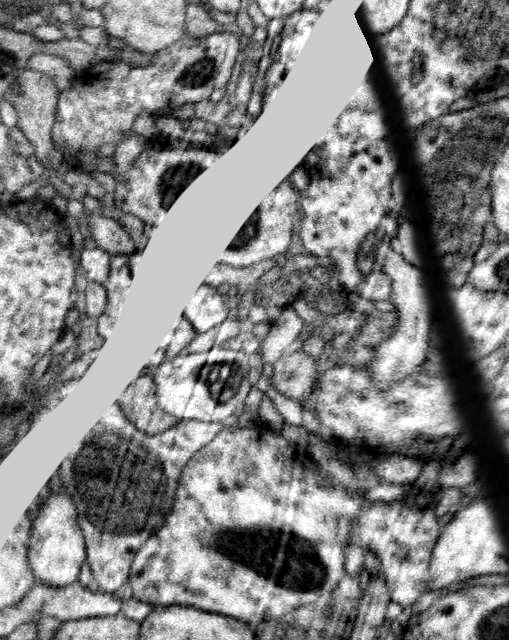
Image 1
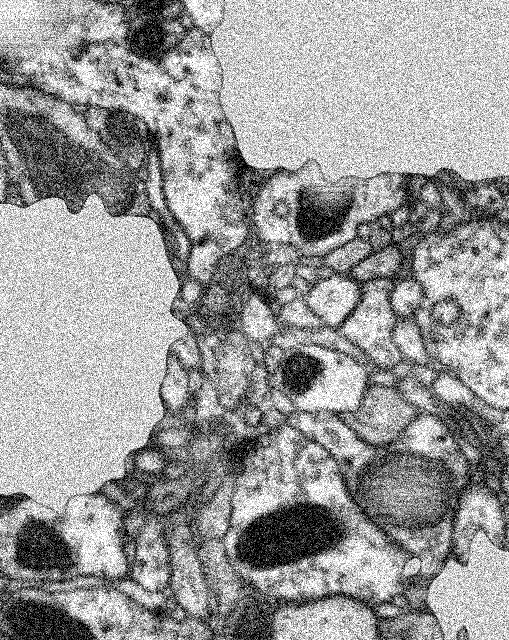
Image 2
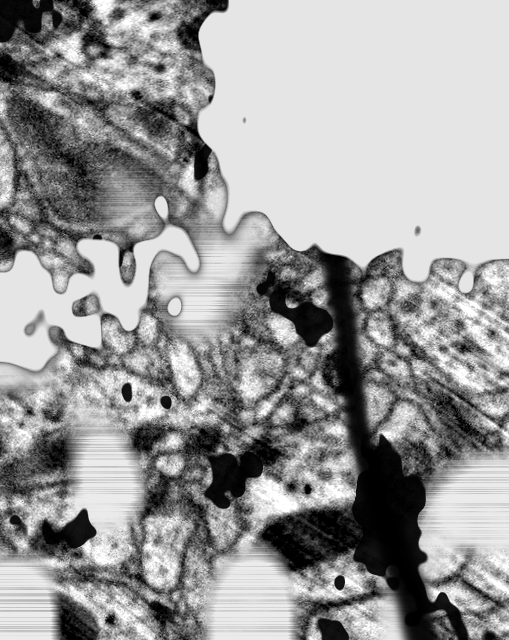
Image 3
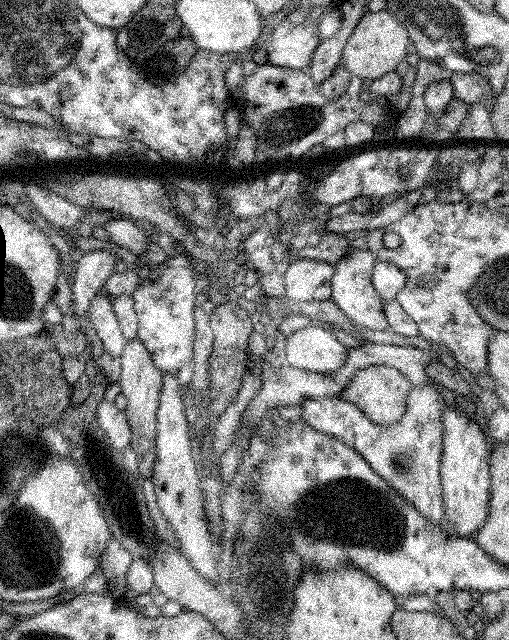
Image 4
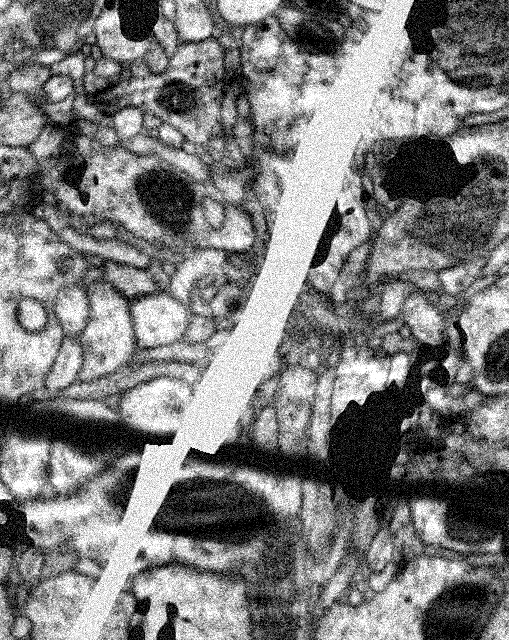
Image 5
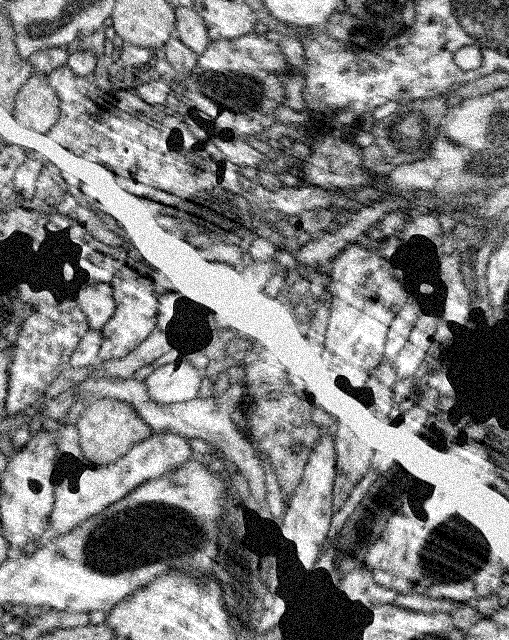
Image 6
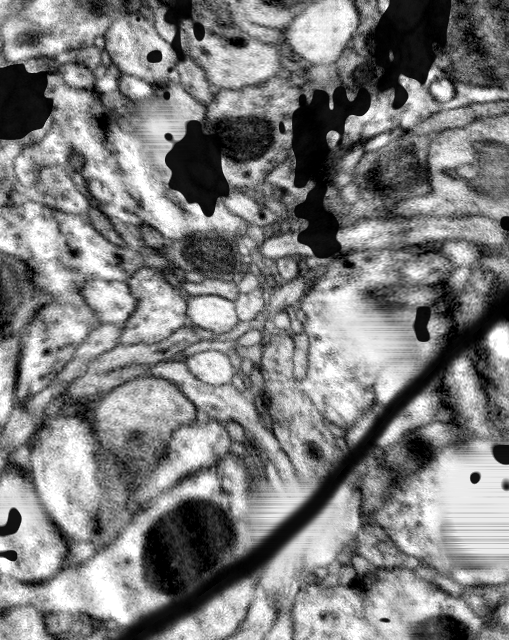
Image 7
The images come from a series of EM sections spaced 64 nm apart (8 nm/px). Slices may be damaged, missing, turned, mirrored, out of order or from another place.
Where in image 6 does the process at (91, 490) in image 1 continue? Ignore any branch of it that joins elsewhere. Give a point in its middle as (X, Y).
(84, 489)

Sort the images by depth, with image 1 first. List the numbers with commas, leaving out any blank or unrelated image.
1, 3, 2, 5, 4, 6, 7

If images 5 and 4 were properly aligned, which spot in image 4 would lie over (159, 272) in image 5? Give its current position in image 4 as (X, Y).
(315, 237)

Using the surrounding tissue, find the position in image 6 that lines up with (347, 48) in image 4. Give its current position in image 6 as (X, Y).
(169, 15)

